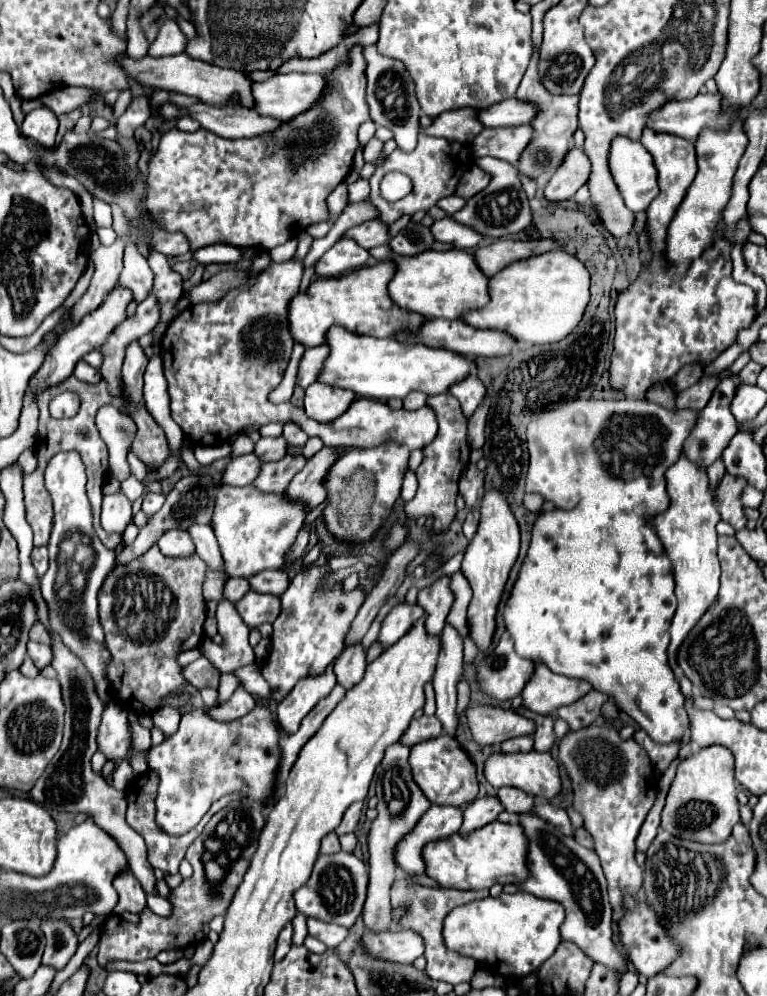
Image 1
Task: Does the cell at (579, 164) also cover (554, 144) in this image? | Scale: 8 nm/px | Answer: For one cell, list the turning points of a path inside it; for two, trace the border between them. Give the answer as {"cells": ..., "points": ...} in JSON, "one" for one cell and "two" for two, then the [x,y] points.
{"cells":"two","points":[[543,184],[549,181],[555,174],[555,171],[562,165],[562,162],[565,162],[566,154],[569,153],[569,149],[572,146]]}

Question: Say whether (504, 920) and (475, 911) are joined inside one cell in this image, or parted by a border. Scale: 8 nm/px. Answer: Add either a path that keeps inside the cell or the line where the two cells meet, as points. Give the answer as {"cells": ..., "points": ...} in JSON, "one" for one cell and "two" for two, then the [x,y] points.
{"cells":"one","points":[[480,921]]}

